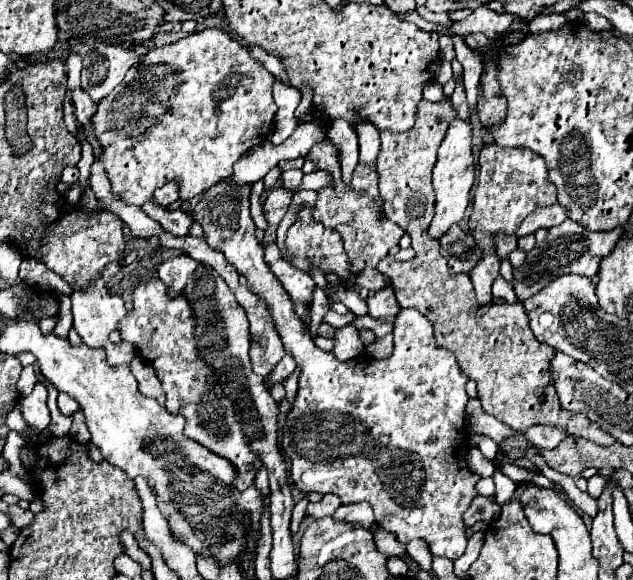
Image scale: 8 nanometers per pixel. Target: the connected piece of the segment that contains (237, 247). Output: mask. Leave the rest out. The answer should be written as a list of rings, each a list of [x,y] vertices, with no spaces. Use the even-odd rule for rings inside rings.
[[[223,179],[205,191],[191,215],[203,227],[207,243],[219,249],[227,261],[247,277],[253,291],[271,307],[273,323],[285,351],[291,353],[301,367],[299,391],[283,427],[283,451],[293,459],[295,487],[301,493],[337,493],[345,505],[367,501],[375,511],[377,525],[395,533],[401,543],[423,539],[433,555],[445,555],[447,559],[461,557],[467,547],[463,511],[479,495],[475,483],[481,479],[469,469],[465,459],[469,451],[469,433],[465,429],[465,407],[469,401],[465,385],[469,377],[461,371],[449,349],[437,347],[429,319],[415,309],[401,309],[395,317],[395,351],[389,359],[377,361],[363,355],[343,363],[337,361],[333,353],[317,349],[309,333],[305,333],[303,321],[293,313],[293,301],[263,259],[263,247],[255,237],[255,223],[249,211],[249,195],[251,185],[237,185]],[[305,453],[319,455],[319,463],[313,463]]]

